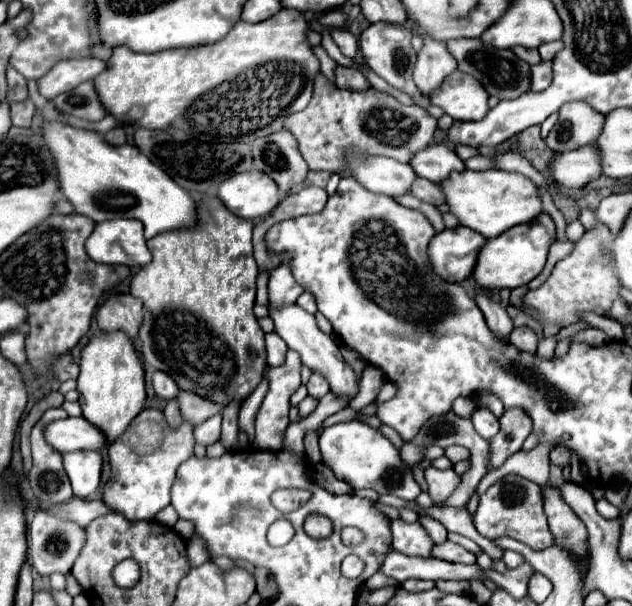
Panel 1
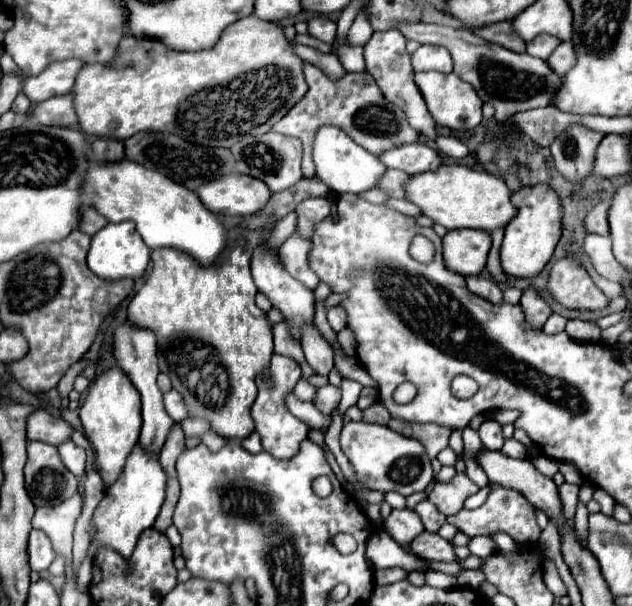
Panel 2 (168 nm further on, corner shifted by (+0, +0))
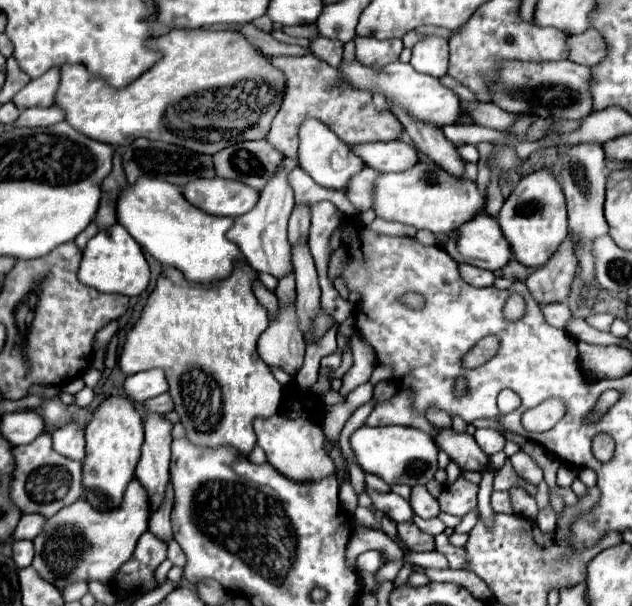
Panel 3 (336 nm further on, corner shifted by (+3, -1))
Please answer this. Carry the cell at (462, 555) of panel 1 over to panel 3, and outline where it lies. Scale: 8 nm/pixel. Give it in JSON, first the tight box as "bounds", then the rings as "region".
{"bounds":[396,522,434,552],"region":[[[400,522],[396,526],[398,526],[398,536],[408,546],[408,550],[412,550],[412,552],[430,552],[430,550],[434,550],[434,536],[422,532],[416,524]]]}

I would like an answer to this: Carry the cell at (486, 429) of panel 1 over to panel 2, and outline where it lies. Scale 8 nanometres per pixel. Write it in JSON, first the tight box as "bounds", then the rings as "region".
{"bounds":[479,419,503,451],"region":[[[485,419],[479,427],[479,437],[485,445],[485,449],[493,449],[499,451],[503,447],[503,433],[501,433],[501,425],[495,419]]]}

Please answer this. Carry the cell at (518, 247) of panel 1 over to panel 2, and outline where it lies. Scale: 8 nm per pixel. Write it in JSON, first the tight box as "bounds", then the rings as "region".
{"bounds":[501,185,561,279],"region":[[[547,185],[523,187],[511,199],[517,205],[517,217],[505,227],[505,237],[501,245],[501,267],[509,277],[531,279],[543,271],[551,259],[555,245],[561,237],[561,203],[559,197]]]}

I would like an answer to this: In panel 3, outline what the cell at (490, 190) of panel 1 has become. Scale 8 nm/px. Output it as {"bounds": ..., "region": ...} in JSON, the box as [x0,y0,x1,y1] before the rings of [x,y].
{"bounds":[372,160,484,234],"region":[[[420,160],[410,170],[398,174],[380,174],[374,182],[372,210],[376,218],[388,222],[402,222],[414,226],[416,230],[430,230],[434,234],[450,232],[472,220],[482,208],[482,204],[484,198],[480,196],[472,180],[454,178],[430,160]]]}

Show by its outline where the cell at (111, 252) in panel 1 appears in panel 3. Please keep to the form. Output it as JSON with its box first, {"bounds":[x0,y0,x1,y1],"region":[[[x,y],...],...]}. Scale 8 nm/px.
{"bounds":[78,224,150,296],"region":[[[114,224],[112,228],[98,232],[88,242],[78,278],[82,284],[96,288],[98,292],[104,292],[104,294],[140,296],[150,282],[150,268],[140,244],[126,232],[126,228],[122,228],[120,224]]]}

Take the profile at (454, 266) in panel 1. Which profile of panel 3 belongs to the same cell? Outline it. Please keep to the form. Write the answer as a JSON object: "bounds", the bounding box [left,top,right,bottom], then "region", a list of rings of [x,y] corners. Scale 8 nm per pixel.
{"bounds":[446,214,514,270],"region":[[[478,214],[474,220],[460,226],[446,244],[446,252],[456,262],[484,270],[500,270],[514,258],[512,246],[508,246],[500,224],[490,214]]]}

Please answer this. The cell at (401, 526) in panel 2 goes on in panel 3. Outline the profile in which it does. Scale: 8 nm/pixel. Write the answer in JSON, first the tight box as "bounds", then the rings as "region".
{"bounds":[366,486,414,524],"region":[[[366,486],[366,494],[372,498],[374,508],[380,510],[380,512],[386,512],[388,518],[392,518],[396,524],[412,520],[414,512],[412,512],[408,500],[404,500],[402,496],[398,496],[398,494],[394,494],[394,492],[380,494],[378,490],[372,490],[370,486]]]}

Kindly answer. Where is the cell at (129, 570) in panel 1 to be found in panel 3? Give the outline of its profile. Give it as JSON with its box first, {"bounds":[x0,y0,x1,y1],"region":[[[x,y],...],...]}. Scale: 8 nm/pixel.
{"bounds":[32,480,148,590],"region":[[[136,480],[128,484],[124,500],[116,510],[98,512],[86,500],[78,500],[46,520],[44,530],[34,538],[36,556],[32,568],[58,590],[78,580],[112,584],[120,566],[132,558],[138,538],[148,530],[148,518],[148,498]]]}

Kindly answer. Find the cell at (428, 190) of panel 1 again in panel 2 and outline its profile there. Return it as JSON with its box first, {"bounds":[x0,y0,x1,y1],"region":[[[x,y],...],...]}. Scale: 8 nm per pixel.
{"bounds":[379,169,411,199],"region":[[[387,169],[383,179],[379,181],[379,189],[387,191],[395,199],[407,199],[407,193],[403,193],[403,185],[411,179],[411,175],[399,171],[399,169]]]}

